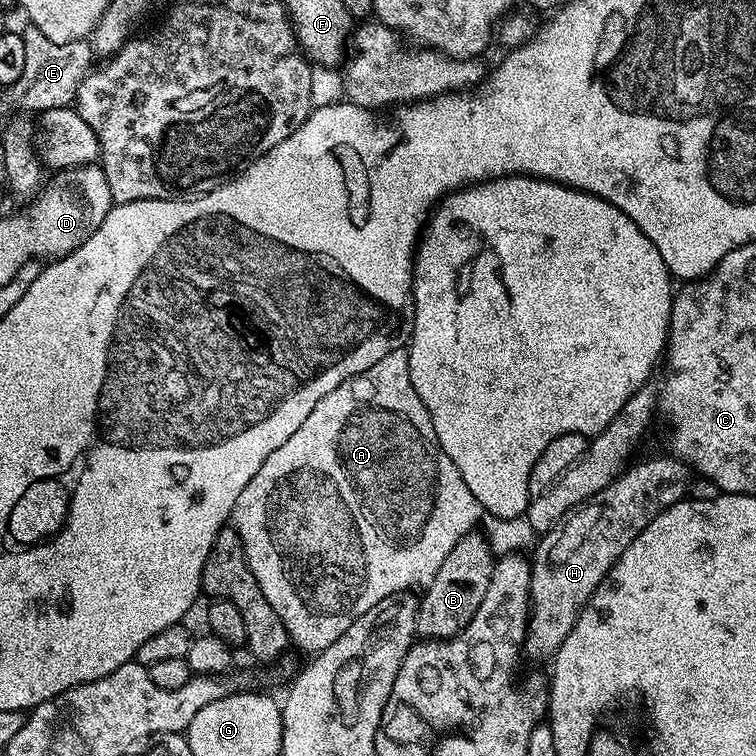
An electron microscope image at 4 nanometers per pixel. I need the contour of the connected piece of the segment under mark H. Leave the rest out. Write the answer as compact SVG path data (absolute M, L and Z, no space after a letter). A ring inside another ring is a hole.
M652 456L635 464L625 467L610 486L598 490L589 500L583 500L539 537L540 545L538 540L536 553L530 556L532 606L522 649L527 659L529 656L532 660L551 661L555 657L562 642L566 642L566 634L574 630L588 599L606 579L626 546L630 546L662 510L689 495L690 469L677 456Z

